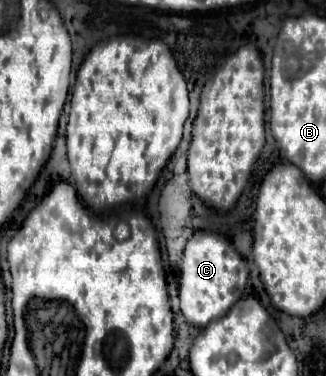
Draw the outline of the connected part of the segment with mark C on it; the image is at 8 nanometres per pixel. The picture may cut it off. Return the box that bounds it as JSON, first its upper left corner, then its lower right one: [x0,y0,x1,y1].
[178,230,248,328]

